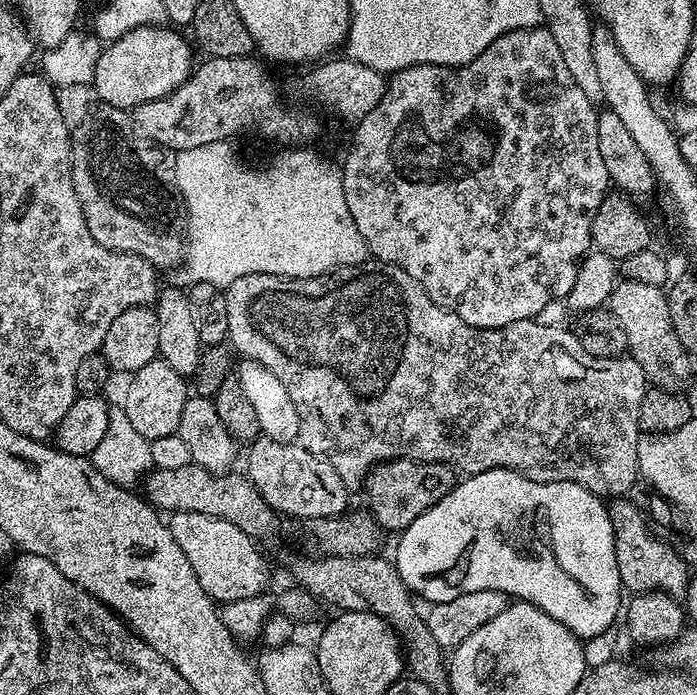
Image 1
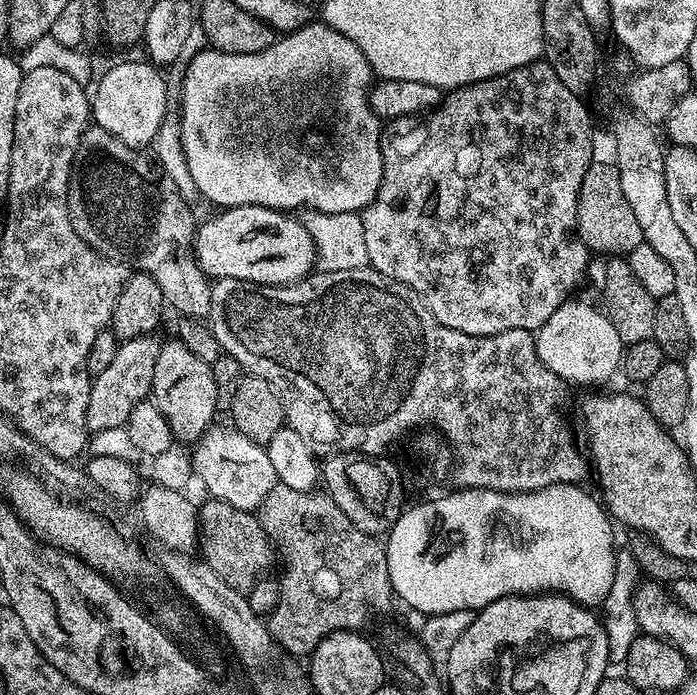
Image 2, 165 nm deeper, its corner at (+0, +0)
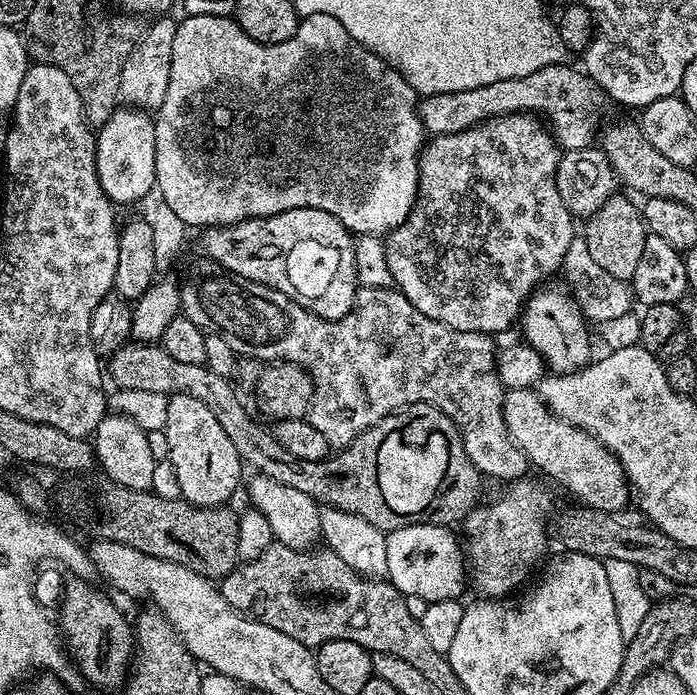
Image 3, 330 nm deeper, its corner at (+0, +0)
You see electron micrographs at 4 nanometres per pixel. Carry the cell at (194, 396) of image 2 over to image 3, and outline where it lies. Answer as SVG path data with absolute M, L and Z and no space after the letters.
M178 392L169 396L163 431L169 442L167 459L174 466L174 474L178 474L181 497L198 508L227 505L240 484L242 461L210 406L198 402L198 398L192 398L190 394Z

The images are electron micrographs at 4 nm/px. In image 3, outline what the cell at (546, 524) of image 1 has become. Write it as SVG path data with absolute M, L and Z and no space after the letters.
M411 524L387 533L387 579L401 596L413 601L454 600L466 588L466 561L461 541L443 524Z

